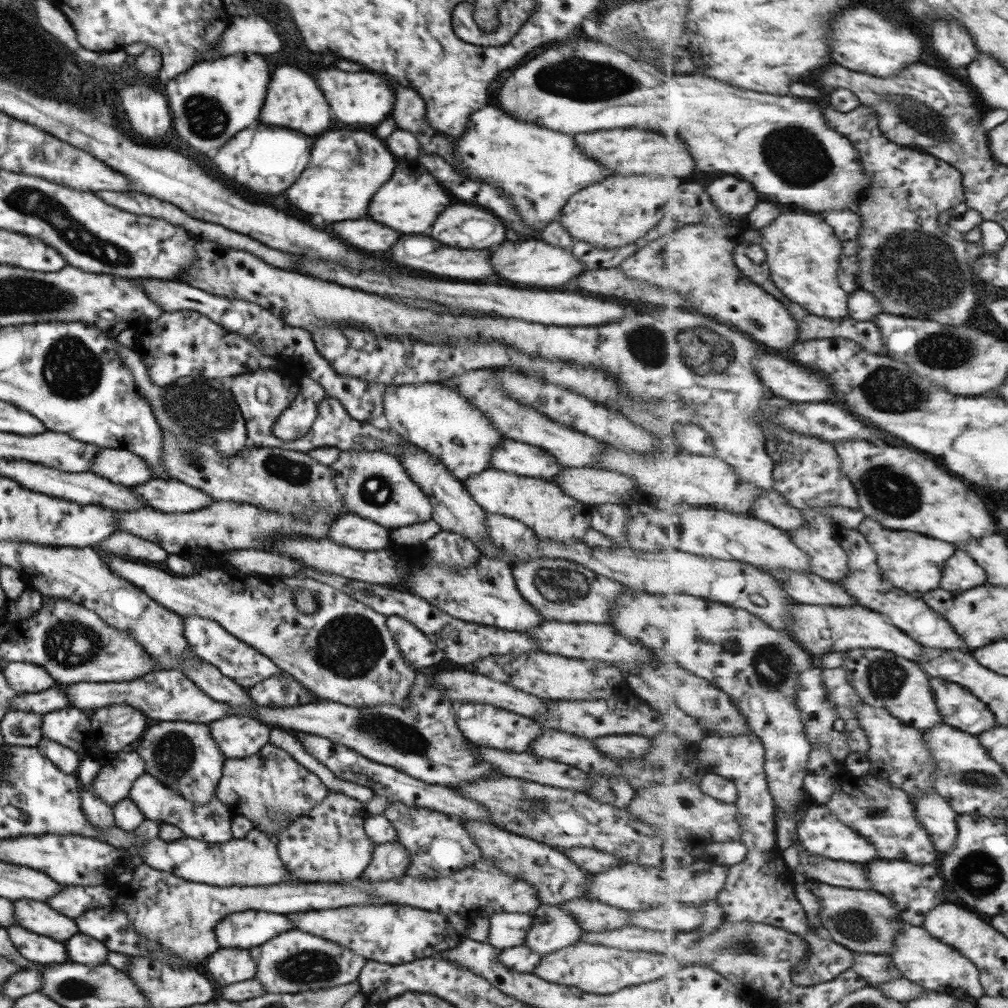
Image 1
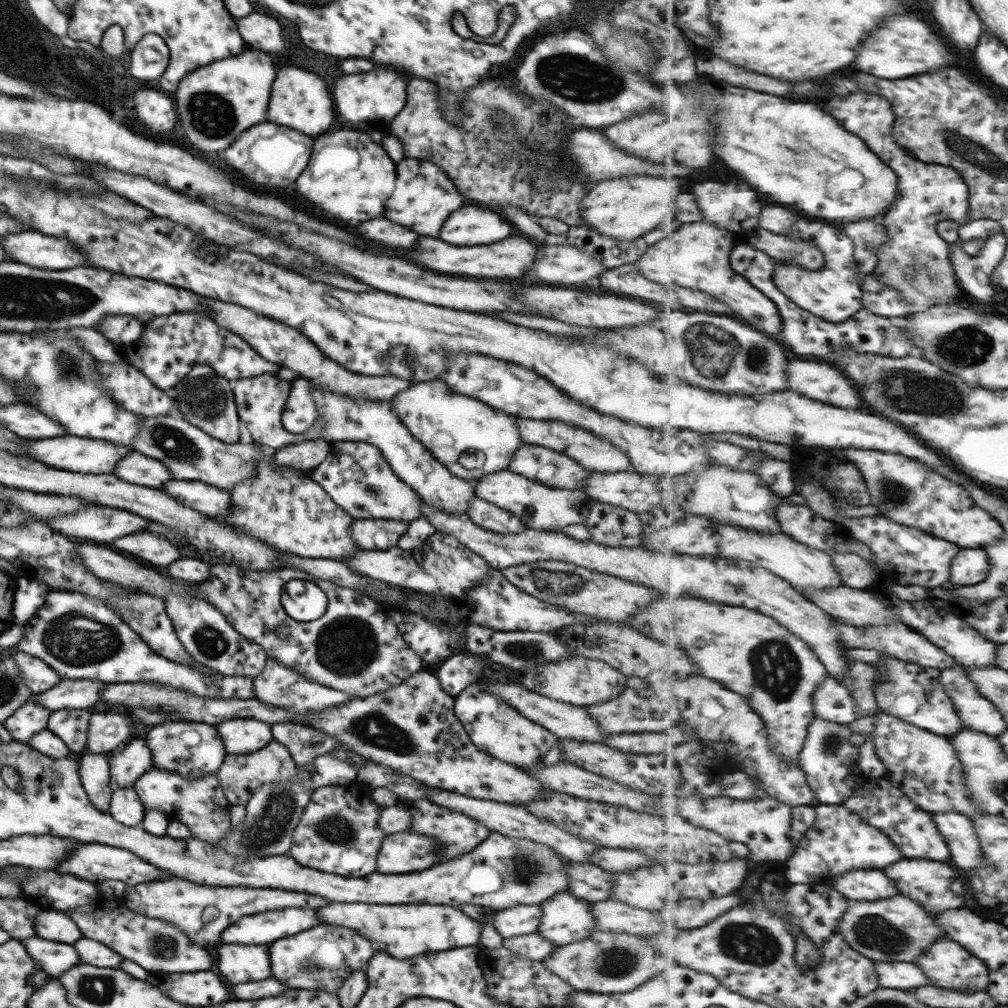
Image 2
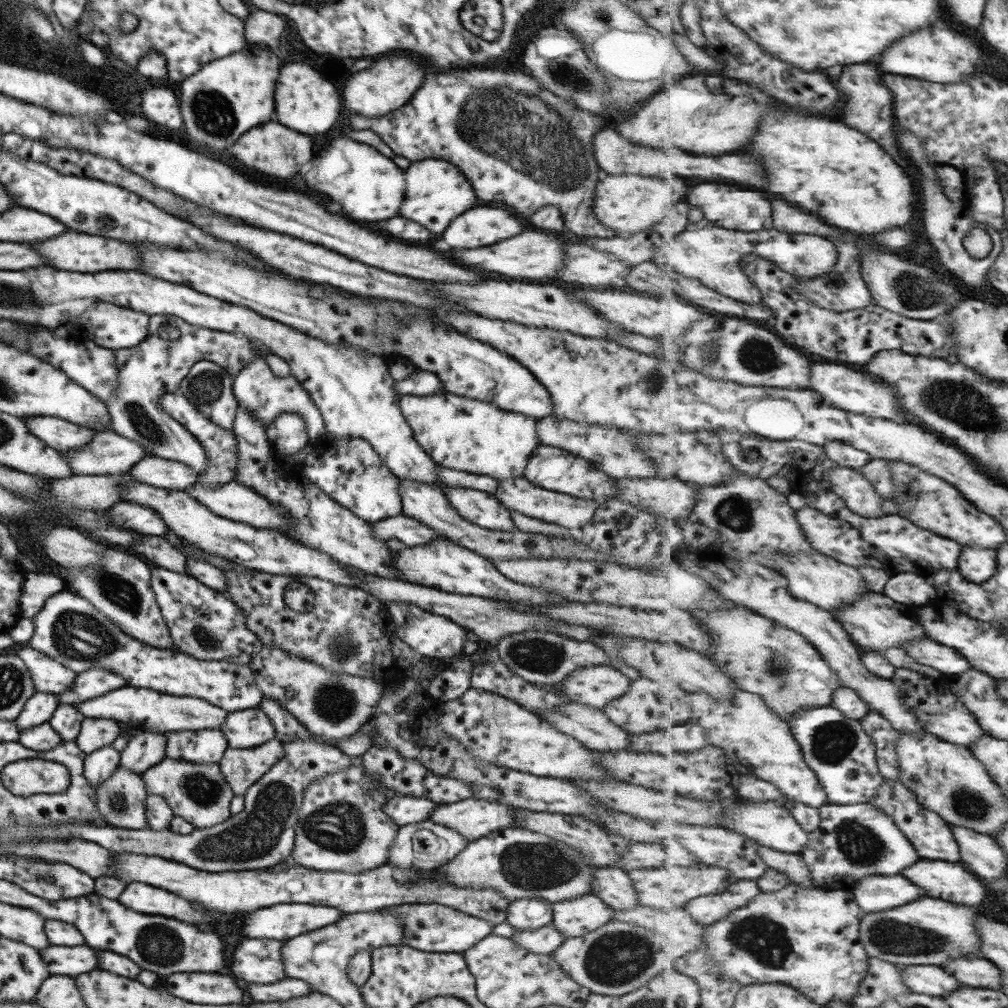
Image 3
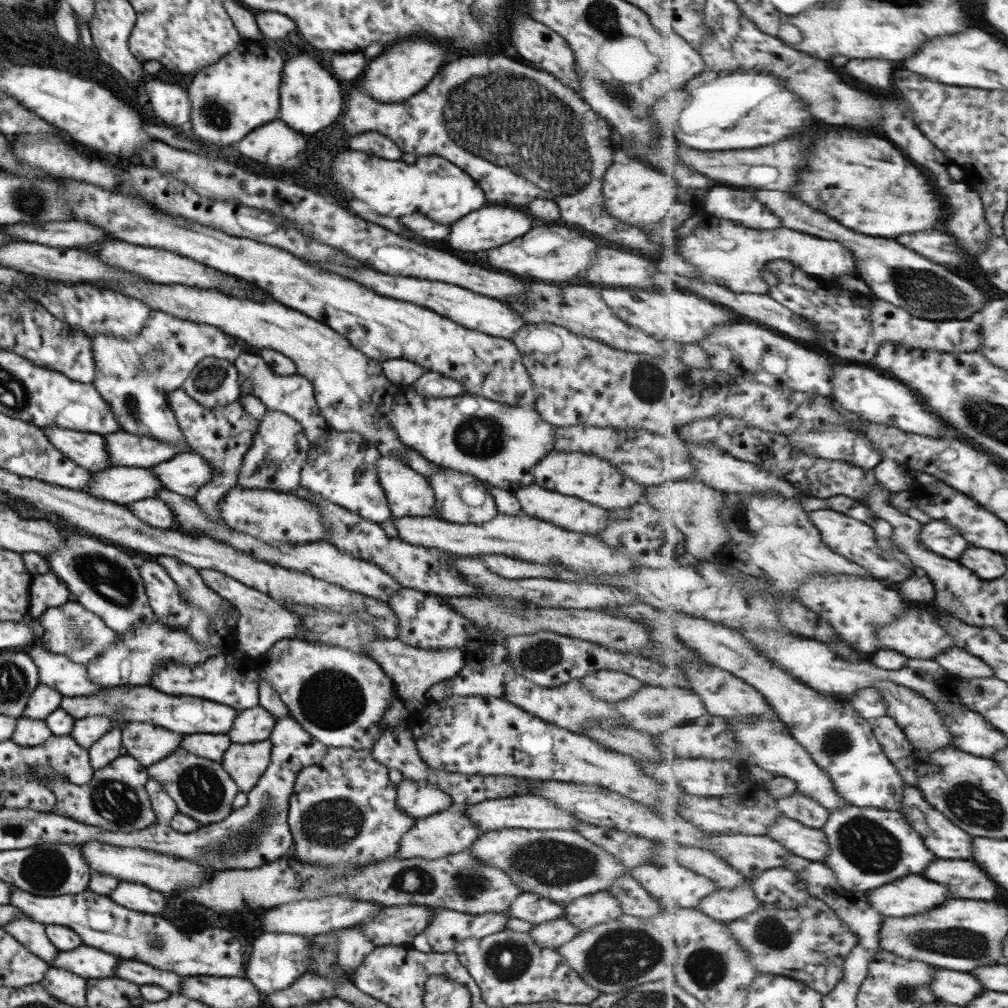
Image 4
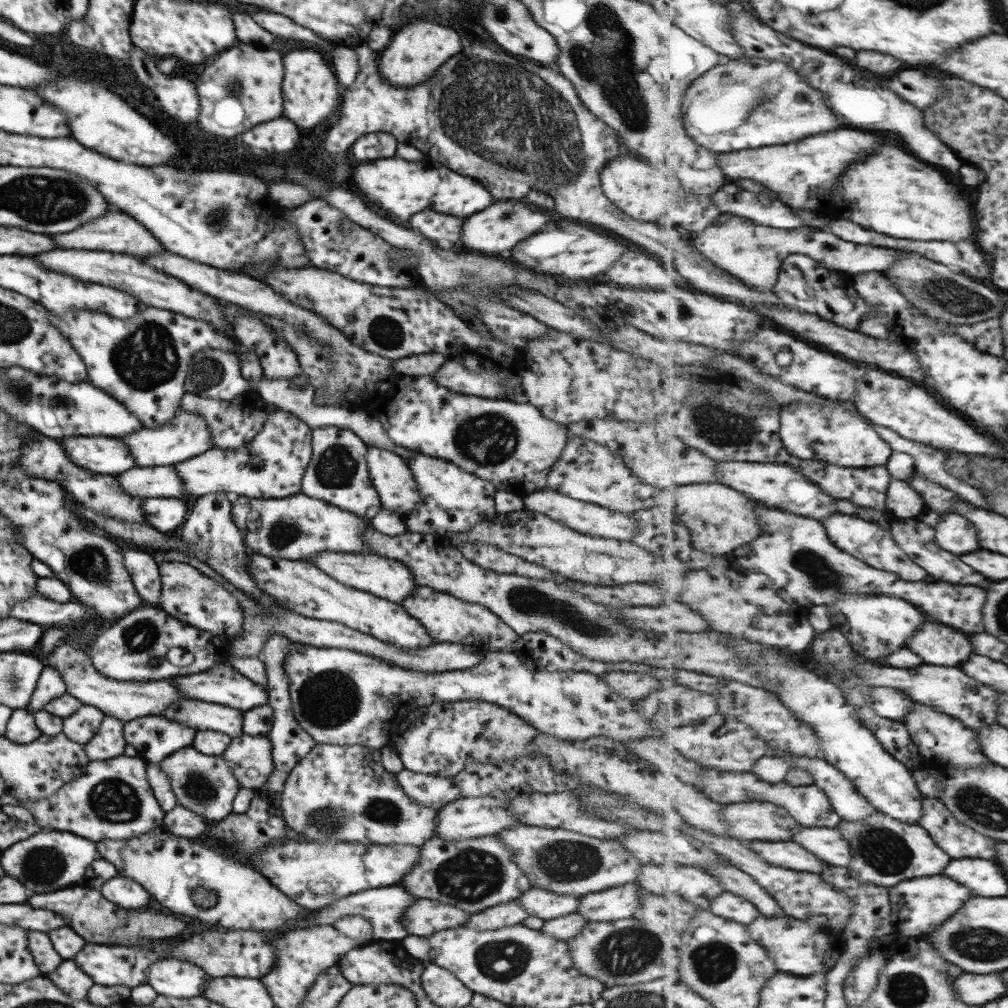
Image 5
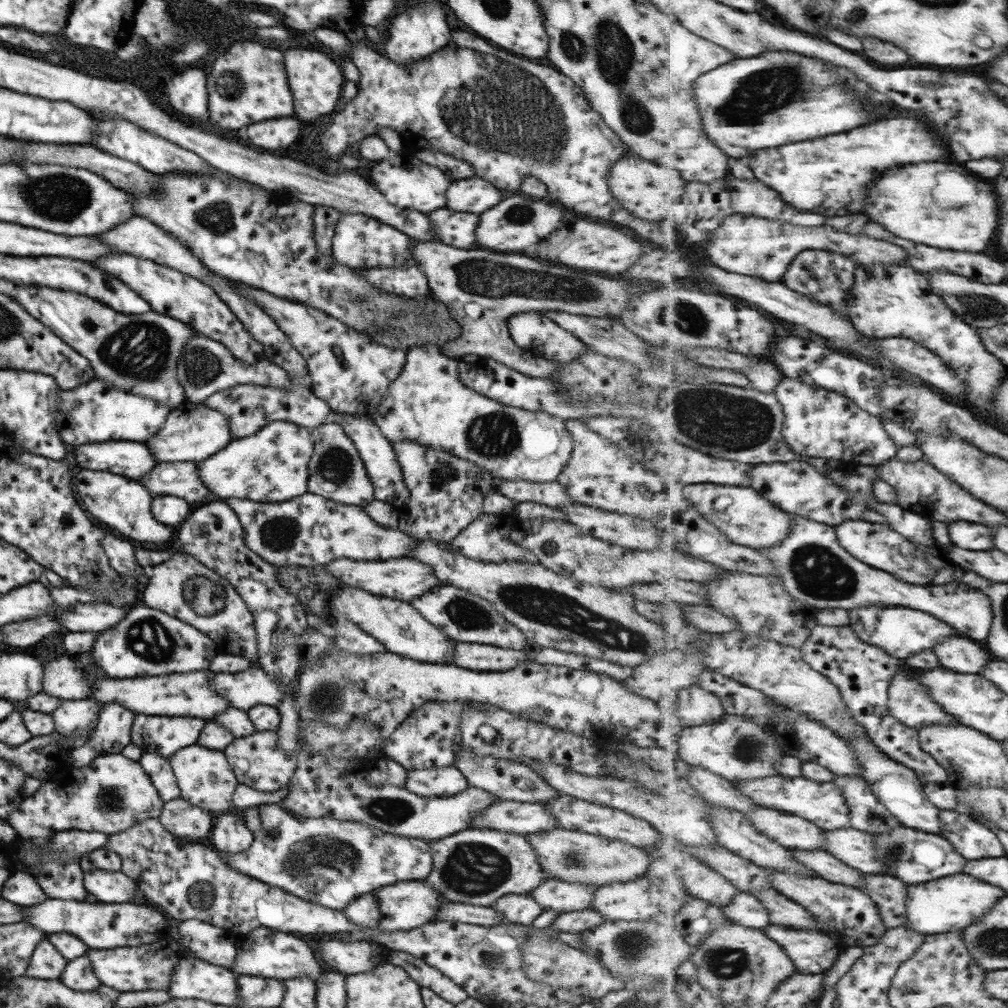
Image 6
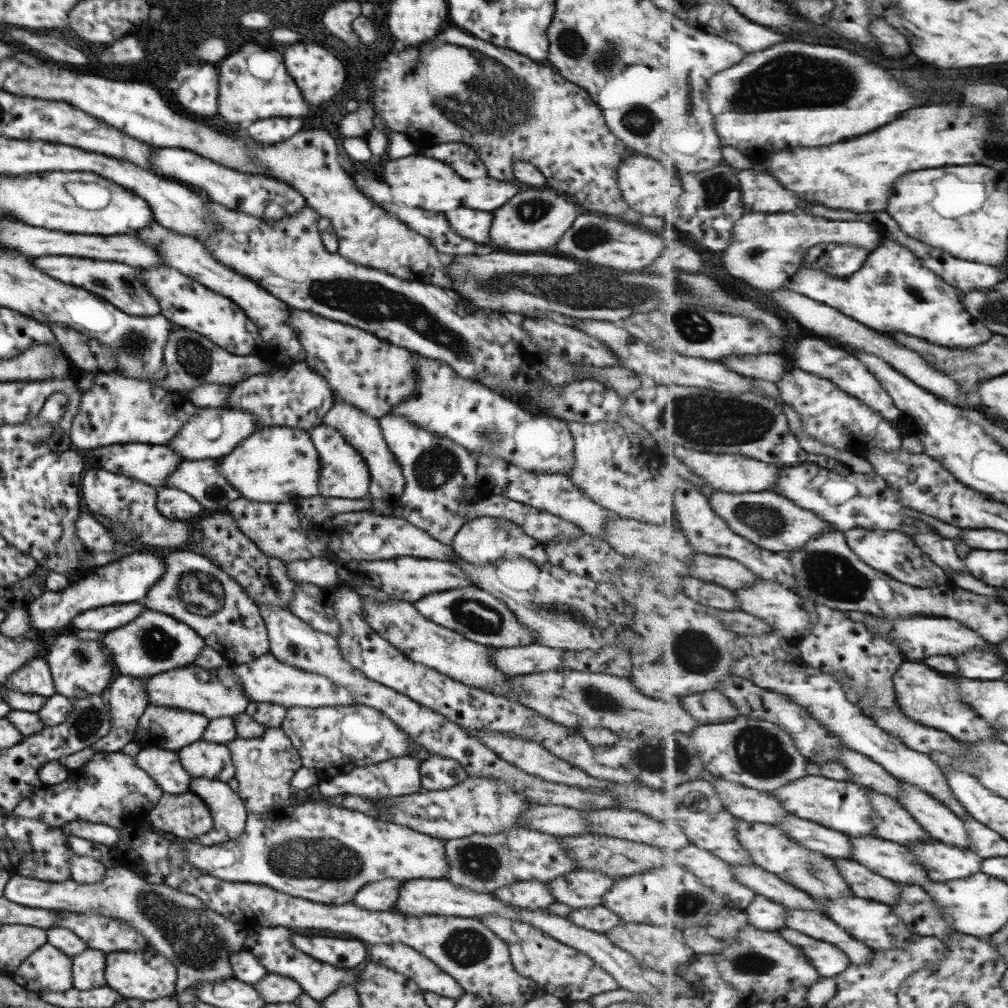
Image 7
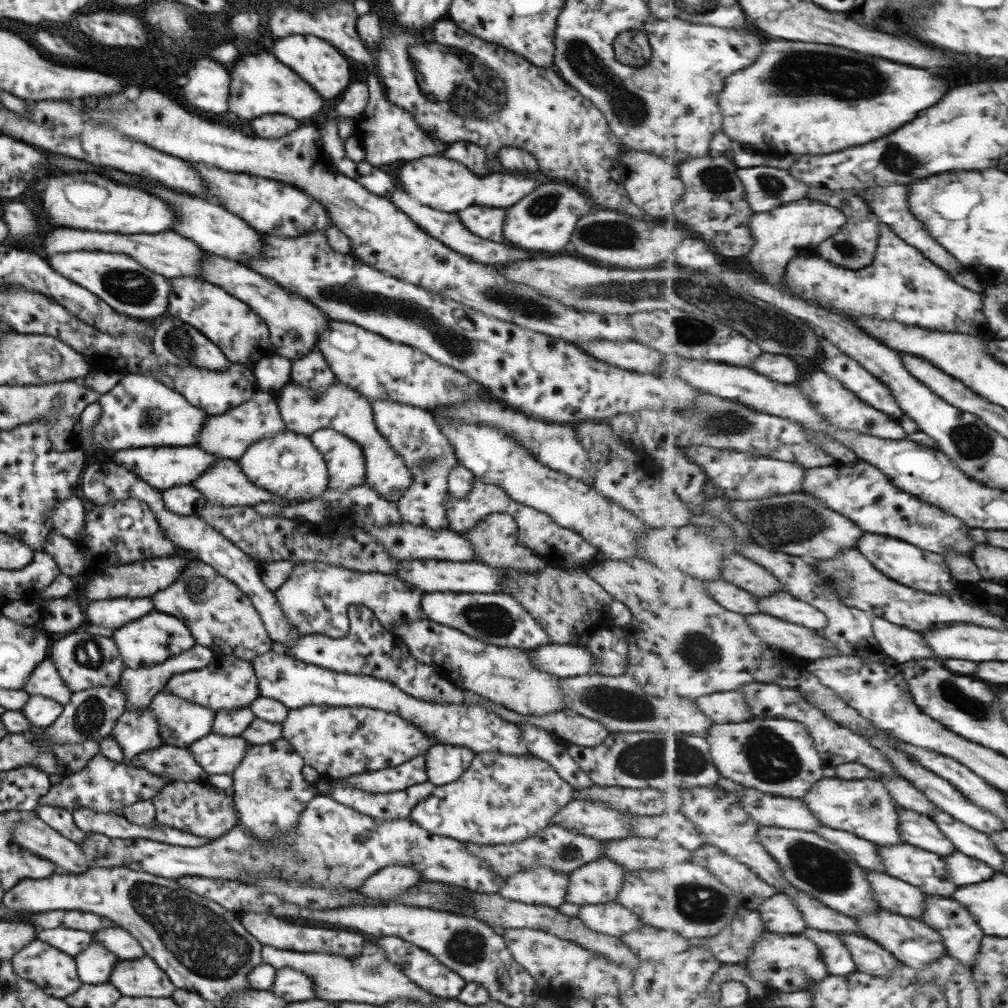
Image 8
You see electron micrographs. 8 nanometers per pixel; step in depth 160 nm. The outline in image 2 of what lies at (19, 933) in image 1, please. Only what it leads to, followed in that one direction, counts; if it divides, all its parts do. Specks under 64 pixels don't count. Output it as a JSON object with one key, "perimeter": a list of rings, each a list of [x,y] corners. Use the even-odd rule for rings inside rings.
{"perimeter":[[[37,935],[18,941],[25,947],[25,952],[40,970],[44,970],[53,978],[57,978],[61,972],[71,969],[71,966],[81,963],[77,960],[77,953],[73,950],[73,946],[69,946],[69,944],[47,942]]]}

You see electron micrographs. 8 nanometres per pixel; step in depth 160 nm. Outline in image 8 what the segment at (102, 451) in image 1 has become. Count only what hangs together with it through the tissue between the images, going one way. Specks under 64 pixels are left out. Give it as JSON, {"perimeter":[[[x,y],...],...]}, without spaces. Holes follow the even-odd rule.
{"perimeter":[[[285,431],[262,438],[249,445],[243,456],[236,460],[241,472],[255,486],[279,498],[308,501],[327,489],[328,474],[324,458],[306,435]]]}

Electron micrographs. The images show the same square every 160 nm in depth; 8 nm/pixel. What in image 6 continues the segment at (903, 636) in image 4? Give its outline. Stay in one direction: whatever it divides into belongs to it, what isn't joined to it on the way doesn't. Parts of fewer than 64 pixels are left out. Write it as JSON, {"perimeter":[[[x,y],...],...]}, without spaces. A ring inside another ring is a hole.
{"perimeter":[[[949,638],[949,642],[941,642],[935,652],[945,669],[963,674],[979,674],[991,660],[991,654],[987,654],[977,642],[969,638]]]}

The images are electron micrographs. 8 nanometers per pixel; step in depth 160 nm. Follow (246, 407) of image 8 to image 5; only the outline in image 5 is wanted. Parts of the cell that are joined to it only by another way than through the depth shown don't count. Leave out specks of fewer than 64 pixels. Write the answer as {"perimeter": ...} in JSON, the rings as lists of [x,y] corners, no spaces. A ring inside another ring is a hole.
{"perimeter":[[[180,409],[173,415],[171,422],[167,422],[159,428],[153,428],[153,430],[141,428],[133,434],[127,434],[121,440],[129,448],[131,458],[135,460],[135,464],[139,467],[169,466],[169,464],[175,464],[175,462],[197,456],[197,454],[201,454],[212,447],[211,435],[205,421],[194,412],[185,412]]]}

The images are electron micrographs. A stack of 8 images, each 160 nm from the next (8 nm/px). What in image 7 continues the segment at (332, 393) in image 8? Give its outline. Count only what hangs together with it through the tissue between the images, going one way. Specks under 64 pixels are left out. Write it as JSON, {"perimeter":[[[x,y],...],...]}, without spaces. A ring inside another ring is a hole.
{"perimeter":[[[332,402],[329,410],[321,417],[321,426],[329,426],[345,439],[363,459],[369,473],[368,494],[372,498],[383,501],[397,500],[404,489],[404,478],[400,473],[399,463],[395,460],[391,451],[387,448],[386,442],[382,437],[375,417],[369,417],[362,410],[345,404],[344,402]]]}

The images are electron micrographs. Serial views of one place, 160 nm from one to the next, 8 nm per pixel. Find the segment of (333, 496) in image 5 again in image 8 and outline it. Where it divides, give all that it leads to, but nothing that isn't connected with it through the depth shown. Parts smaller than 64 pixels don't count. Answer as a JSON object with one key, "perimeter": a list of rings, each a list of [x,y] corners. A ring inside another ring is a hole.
{"perimeter":[[[315,430],[307,436],[324,458],[328,474],[327,488],[345,492],[365,482],[362,448],[335,430]]]}

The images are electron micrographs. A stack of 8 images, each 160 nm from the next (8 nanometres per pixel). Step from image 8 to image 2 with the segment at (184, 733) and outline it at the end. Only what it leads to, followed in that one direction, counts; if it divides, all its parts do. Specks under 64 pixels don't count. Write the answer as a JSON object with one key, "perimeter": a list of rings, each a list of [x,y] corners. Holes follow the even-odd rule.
{"perimeter":[[[131,738],[123,750],[111,754],[109,760],[109,789],[131,787],[141,774],[152,770],[149,747],[140,738]]]}

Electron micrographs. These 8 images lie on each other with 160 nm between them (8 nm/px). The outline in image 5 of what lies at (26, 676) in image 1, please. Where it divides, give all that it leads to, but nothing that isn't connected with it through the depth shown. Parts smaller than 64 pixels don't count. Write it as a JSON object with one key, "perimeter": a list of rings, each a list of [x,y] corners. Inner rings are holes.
{"perimeter":[[[60,642],[53,647],[51,656],[41,656],[43,665],[54,668],[60,674],[66,693],[80,700],[82,704],[98,708],[104,715],[112,716],[121,722],[133,718],[159,714],[173,700],[181,700],[181,694],[169,684],[170,679],[149,681],[117,681],[101,676],[91,664],[85,650],[71,647],[71,644]]]}

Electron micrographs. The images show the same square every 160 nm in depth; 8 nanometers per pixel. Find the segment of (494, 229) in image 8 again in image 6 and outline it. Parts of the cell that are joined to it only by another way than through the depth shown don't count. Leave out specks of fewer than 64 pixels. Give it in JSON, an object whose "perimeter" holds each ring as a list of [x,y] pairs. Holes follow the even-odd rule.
{"perimeter":[[[435,210],[427,214],[432,230],[435,230],[437,240],[443,244],[453,244],[457,248],[465,248],[475,242],[473,230],[477,224],[477,214],[463,214],[463,212],[449,212],[449,210]]]}

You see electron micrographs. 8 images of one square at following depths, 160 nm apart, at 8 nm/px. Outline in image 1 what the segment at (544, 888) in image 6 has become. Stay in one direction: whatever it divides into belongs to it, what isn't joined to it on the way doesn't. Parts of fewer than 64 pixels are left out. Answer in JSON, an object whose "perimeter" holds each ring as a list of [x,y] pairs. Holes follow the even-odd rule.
{"perimeter":[[[513,912],[491,915],[488,917],[489,928],[486,942],[498,951],[524,944],[531,921],[531,914],[527,913]]]}

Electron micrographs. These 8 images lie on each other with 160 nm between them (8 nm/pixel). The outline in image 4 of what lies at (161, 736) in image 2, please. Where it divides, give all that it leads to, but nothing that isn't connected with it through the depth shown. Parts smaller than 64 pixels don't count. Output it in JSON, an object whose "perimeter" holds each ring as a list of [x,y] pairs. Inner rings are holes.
{"perimeter":[[[189,734],[181,738],[178,748],[186,750],[189,754],[220,763],[223,753],[230,745],[229,742],[225,734]]]}

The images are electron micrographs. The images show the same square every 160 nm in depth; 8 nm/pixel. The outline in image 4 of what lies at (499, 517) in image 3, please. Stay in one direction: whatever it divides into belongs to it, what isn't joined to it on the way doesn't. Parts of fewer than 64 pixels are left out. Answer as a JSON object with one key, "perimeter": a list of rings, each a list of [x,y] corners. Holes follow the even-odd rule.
{"perimeter":[[[453,469],[434,470],[428,478],[430,489],[433,491],[438,514],[435,517],[445,522],[457,524],[481,524],[491,520],[497,513],[494,498],[489,494],[487,485],[468,474],[461,474]]]}

